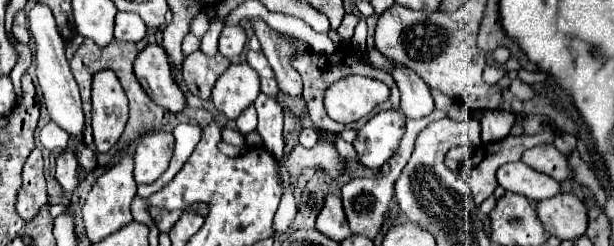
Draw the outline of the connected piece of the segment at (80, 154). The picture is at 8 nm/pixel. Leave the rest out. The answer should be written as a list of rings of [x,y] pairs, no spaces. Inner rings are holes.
[[[83,141],[77,143],[75,157],[77,157],[77,163],[79,163],[79,181],[83,181],[89,175],[89,171],[97,167],[97,159],[95,153]]]

